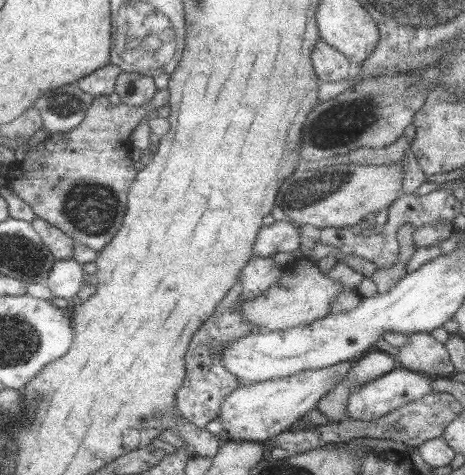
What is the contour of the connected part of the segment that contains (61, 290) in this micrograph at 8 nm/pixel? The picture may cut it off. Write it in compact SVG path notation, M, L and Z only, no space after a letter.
M73 258L55 260L48 272L45 286L59 303L72 299L83 284L83 267Z

